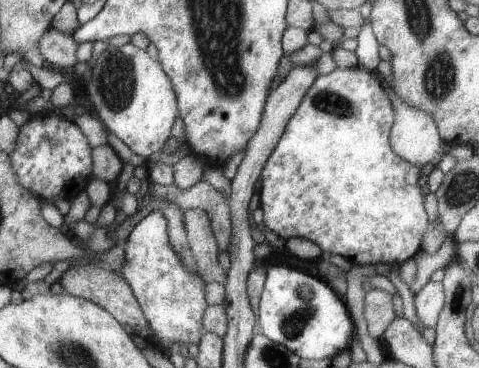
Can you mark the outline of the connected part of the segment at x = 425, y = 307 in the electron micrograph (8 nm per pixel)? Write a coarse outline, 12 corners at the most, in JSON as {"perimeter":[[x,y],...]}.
{"perimeter":[[429,281],[415,294],[417,317],[435,328],[445,306],[444,286]]}

